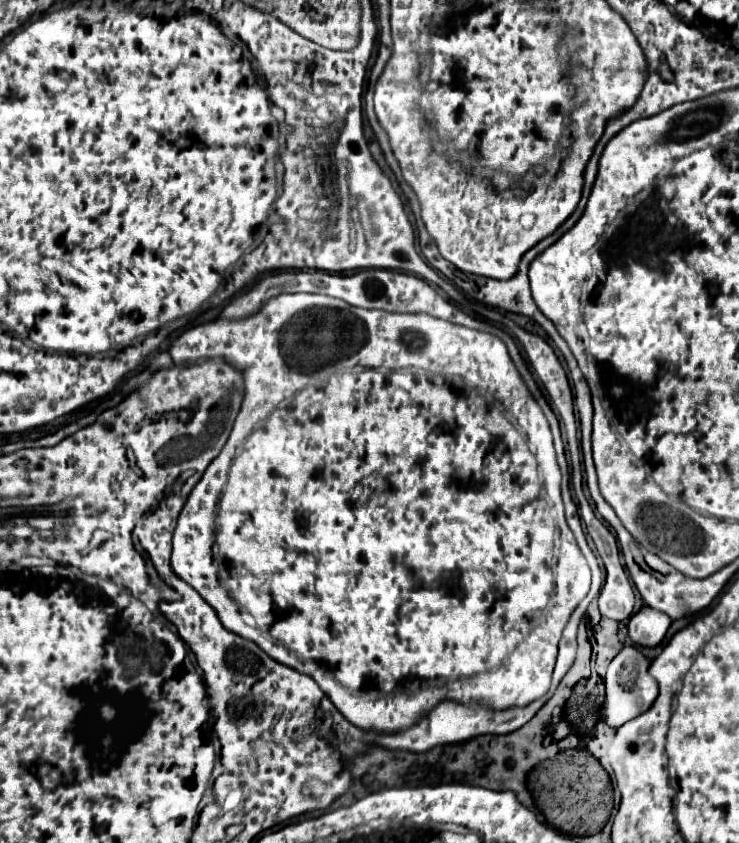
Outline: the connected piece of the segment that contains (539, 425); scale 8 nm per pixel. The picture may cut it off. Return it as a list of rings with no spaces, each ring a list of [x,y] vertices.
[[[293,293],[293,295],[277,295],[277,297],[269,299],[257,313],[253,313],[245,319],[235,319],[235,321],[215,319],[215,321],[207,321],[203,325],[191,327],[191,329],[183,331],[171,343],[169,355],[173,357],[175,363],[187,363],[187,361],[205,359],[205,357],[225,357],[225,359],[233,361],[245,375],[245,399],[241,405],[241,413],[235,419],[229,441],[225,443],[221,453],[211,461],[211,465],[207,467],[205,475],[191,491],[191,495],[179,515],[179,521],[177,521],[177,527],[173,533],[173,557],[171,557],[173,571],[183,581],[187,581],[197,593],[201,593],[201,597],[217,611],[217,615],[221,617],[223,625],[229,631],[233,631],[233,633],[237,631],[241,637],[255,641],[257,645],[261,645],[261,649],[265,649],[279,663],[293,667],[299,673],[311,675],[319,683],[319,687],[329,695],[329,699],[337,705],[337,709],[353,725],[357,725],[361,729],[375,729],[375,731],[385,731],[385,733],[401,731],[401,729],[413,725],[423,715],[427,715],[431,711],[431,707],[435,707],[443,699],[455,699],[461,703],[481,701],[481,703],[489,705],[491,709],[507,709],[507,707],[525,707],[551,689],[553,667],[555,667],[555,659],[557,659],[557,643],[561,639],[561,631],[567,625],[571,613],[575,611],[575,607],[579,607],[581,599],[587,597],[591,591],[591,567],[589,567],[587,559],[581,557],[581,551],[577,549],[577,539],[571,533],[571,529],[567,527],[563,489],[561,489],[563,473],[561,473],[561,467],[557,461],[557,449],[555,449],[551,425],[545,421],[545,415],[541,413],[535,399],[529,397],[529,391],[527,391],[525,383],[521,381],[503,341],[499,341],[499,337],[493,337],[483,331],[471,331],[461,325],[431,317],[427,313],[403,315],[403,313],[367,311],[367,309],[353,307],[353,305],[349,305],[341,299],[329,297],[329,295]]]

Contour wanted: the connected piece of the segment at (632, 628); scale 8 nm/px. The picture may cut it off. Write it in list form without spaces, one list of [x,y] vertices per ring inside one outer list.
[[[643,607],[637,615],[633,615],[629,619],[629,637],[633,641],[633,645],[637,647],[657,647],[667,629],[671,625],[671,619],[665,617],[663,613],[657,613],[655,609]]]

